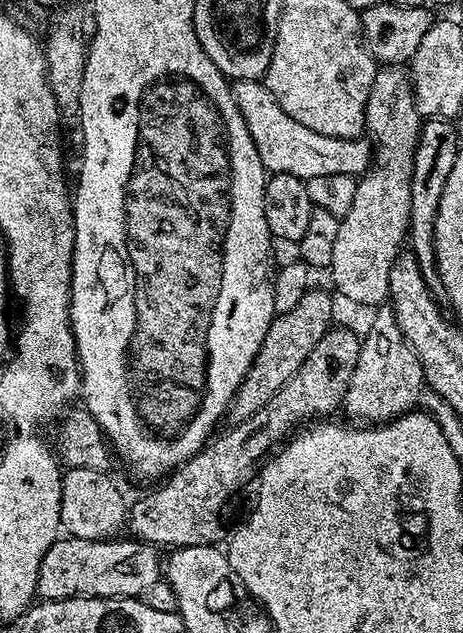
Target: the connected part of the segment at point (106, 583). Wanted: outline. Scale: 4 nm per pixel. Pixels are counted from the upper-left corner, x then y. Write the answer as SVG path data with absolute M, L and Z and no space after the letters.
M64 536L54 541L45 551L45 559L39 568L37 593L44 601L64 601L66 597L138 597L142 598L149 587L161 579L160 550L156 546L140 543L134 539L119 541L90 541L80 537Z

